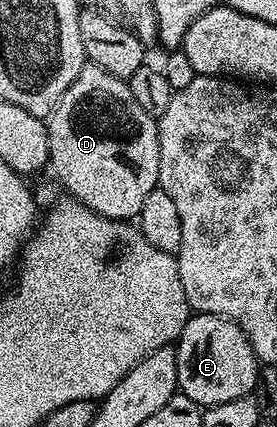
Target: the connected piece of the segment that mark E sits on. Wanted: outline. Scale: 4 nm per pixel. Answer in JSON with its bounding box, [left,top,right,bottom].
[176,314,260,409]

